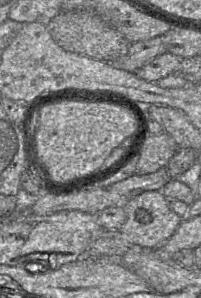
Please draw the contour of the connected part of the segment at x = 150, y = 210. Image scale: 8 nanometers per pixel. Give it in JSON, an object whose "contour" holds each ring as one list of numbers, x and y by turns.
{"contour":[[162,191,142,192,124,200,122,206,126,221,120,232,132,247,158,248,182,222,170,209,169,200]]}

